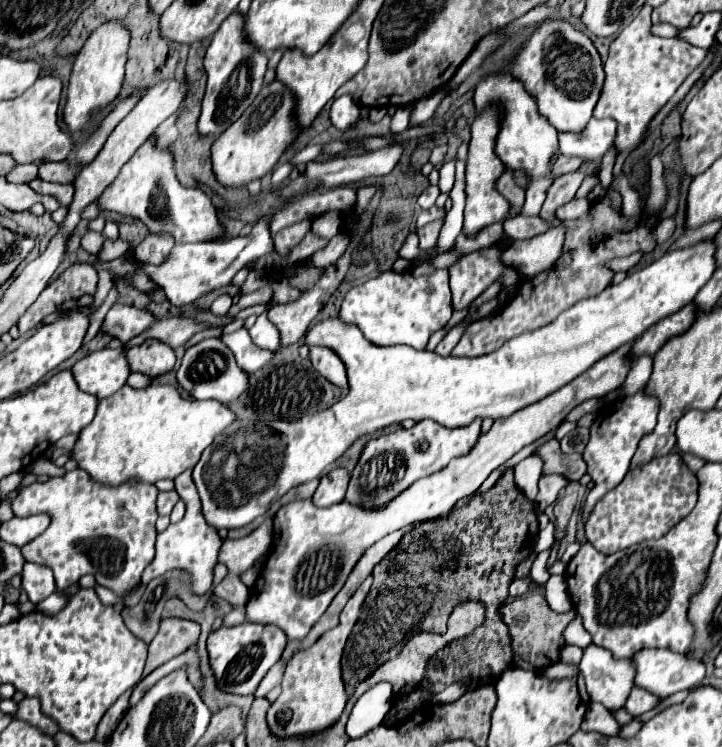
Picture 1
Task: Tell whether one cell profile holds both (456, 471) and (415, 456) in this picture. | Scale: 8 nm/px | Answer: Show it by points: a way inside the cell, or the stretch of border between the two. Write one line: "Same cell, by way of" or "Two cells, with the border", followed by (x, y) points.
Two cells, with the border (402, 494), (417, 480), (425, 479), (427, 476), (440, 472), (447, 464), (450, 464), (450, 461), (472, 452), (479, 439)

